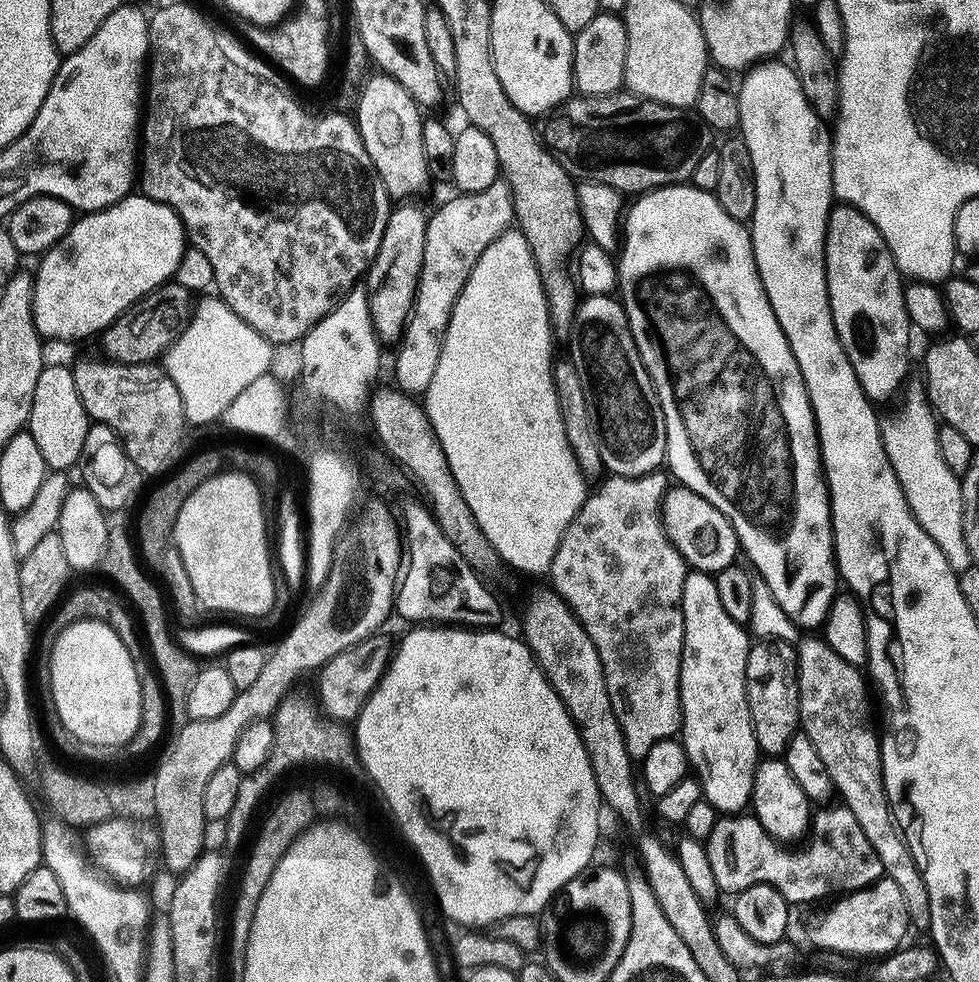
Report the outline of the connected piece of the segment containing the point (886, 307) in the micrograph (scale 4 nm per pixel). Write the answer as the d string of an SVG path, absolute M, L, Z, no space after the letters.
M833 207L828 216L824 265L834 326L862 390L876 406L896 395L897 399L910 380L908 355L914 327L904 301L905 281L878 226L857 208Z

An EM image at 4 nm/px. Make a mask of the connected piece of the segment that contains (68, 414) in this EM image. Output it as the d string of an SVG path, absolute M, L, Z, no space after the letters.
M64 366L45 367L38 380L28 431L36 440L51 471L68 472L70 468L79 465L91 425L92 421L78 394L75 371Z

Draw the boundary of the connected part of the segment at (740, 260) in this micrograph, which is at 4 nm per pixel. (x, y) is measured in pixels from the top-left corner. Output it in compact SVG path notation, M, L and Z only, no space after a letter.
M665 186L649 191L649 196L644 196L632 209L628 212L628 217L624 220L624 249L621 250L620 256L618 252L618 271L620 274L620 283L618 285L618 296L626 310L626 318L630 322L630 330L634 342L638 346L638 354L642 358L642 362L646 366L648 372L676 372L676 388L680 388L680 404L684 404L684 412L667 412L668 419L668 458L667 467L672 467L671 475L677 476L679 483L683 487L693 491L694 494L701 495L702 498L710 502L718 510L722 512L733 524L734 530L737 531L737 537L740 539L740 547L743 555L754 569L755 575L760 576L769 586L769 590L773 592L774 598L781 606L789 618L801 630L807 628L823 629L827 622L828 615L831 612L832 604L835 603L838 593L842 588L840 579L840 569L836 566L836 538L832 535L832 499L828 493L828 481L824 479L824 459L820 457L820 435L816 429L816 411L812 408L810 402L810 394L808 387L804 381L802 370L798 366L798 358L794 358L794 350L790 350L790 342L786 338L786 334L782 330L782 326L778 322L778 318L774 314L774 306L770 306L770 298L764 289L764 283L760 277L760 271L756 265L756 255L752 249L752 233L745 225L737 224L734 218L730 218L730 214L726 214L726 210L722 210L722 206L716 201L715 195L711 192L703 192L702 189L695 186Z

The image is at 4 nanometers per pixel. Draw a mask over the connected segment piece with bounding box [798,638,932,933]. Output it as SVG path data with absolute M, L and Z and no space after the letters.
M824 638L807 640L805 639L798 648L800 651L800 656L798 652L800 723L803 735L808 736L810 742L814 742L818 754L822 757L822 762L826 762L826 766L830 770L830 778L834 778L839 799L844 799L841 800L843 807L850 809L854 818L858 818L858 826L862 826L866 838L870 838L870 846L874 846L878 858L882 858L885 877L893 880L898 886L898 890L902 890L902 898L906 898L909 925L915 931L917 928L918 931L927 933L932 927L930 894L926 890L921 865L918 863L909 841L896 827L896 821L892 818L892 807L888 805L888 795L884 785L884 759L880 753L882 736L877 725L876 728L872 725L872 700L868 697L869 681L859 667L851 665L850 662L846 662L845 658L839 657Z

